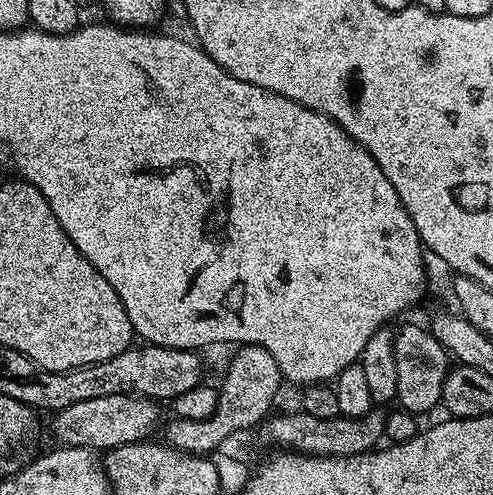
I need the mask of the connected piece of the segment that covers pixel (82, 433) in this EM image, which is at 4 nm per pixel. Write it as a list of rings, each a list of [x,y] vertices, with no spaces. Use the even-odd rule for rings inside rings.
[[[133,394],[97,396],[97,400],[80,400],[64,410],[54,411],[51,434],[59,446],[83,446],[87,450],[106,452],[126,442],[141,442],[152,437],[160,425],[158,401],[136,398]]]

